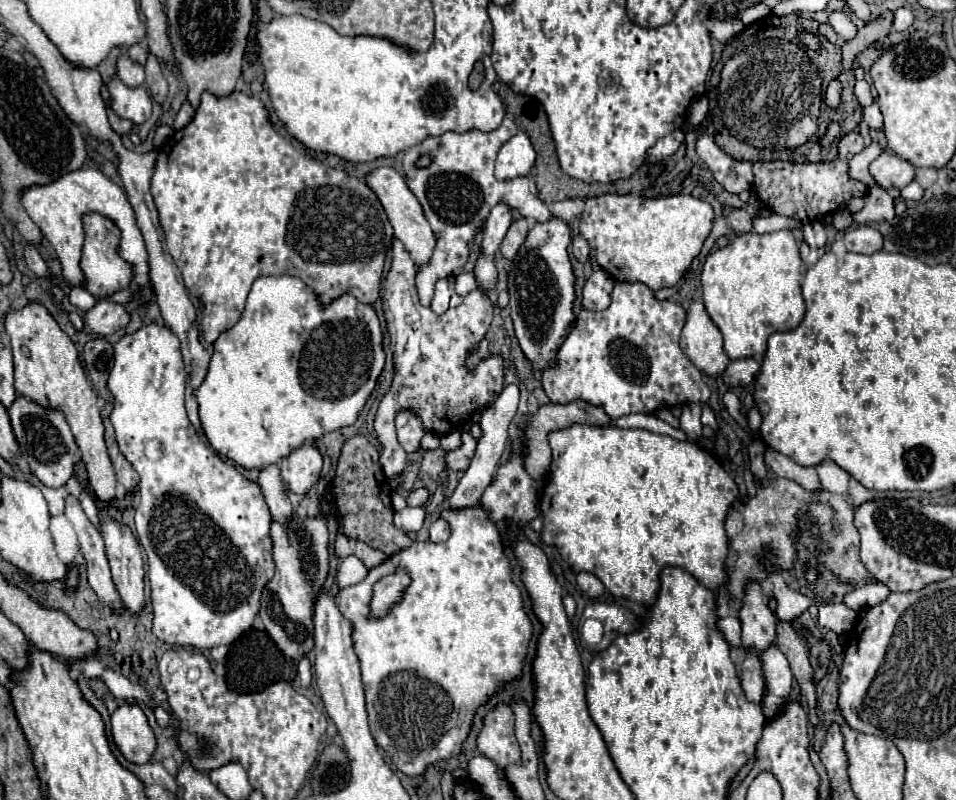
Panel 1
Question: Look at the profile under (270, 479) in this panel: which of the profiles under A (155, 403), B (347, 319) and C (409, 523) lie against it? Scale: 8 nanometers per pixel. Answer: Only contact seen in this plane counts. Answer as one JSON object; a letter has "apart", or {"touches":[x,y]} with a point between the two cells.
{"A":{"touches":[265,499]},"B":{"touches":[269,465]},"C":"apart"}

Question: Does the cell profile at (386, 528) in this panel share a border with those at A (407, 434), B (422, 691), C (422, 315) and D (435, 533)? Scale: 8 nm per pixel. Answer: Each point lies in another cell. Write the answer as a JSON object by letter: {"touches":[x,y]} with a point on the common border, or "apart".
{"A":"apart","B":{"touches":[401,549]},"C":{"touches":[381,468]},"D":"apart"}

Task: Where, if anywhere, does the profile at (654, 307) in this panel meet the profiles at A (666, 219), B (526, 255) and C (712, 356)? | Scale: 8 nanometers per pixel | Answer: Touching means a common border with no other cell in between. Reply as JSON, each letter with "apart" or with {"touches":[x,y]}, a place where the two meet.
{"A":{"touches":[636,281]},"B":{"touches":[560,346]},"C":{"touches":[681,347]}}

